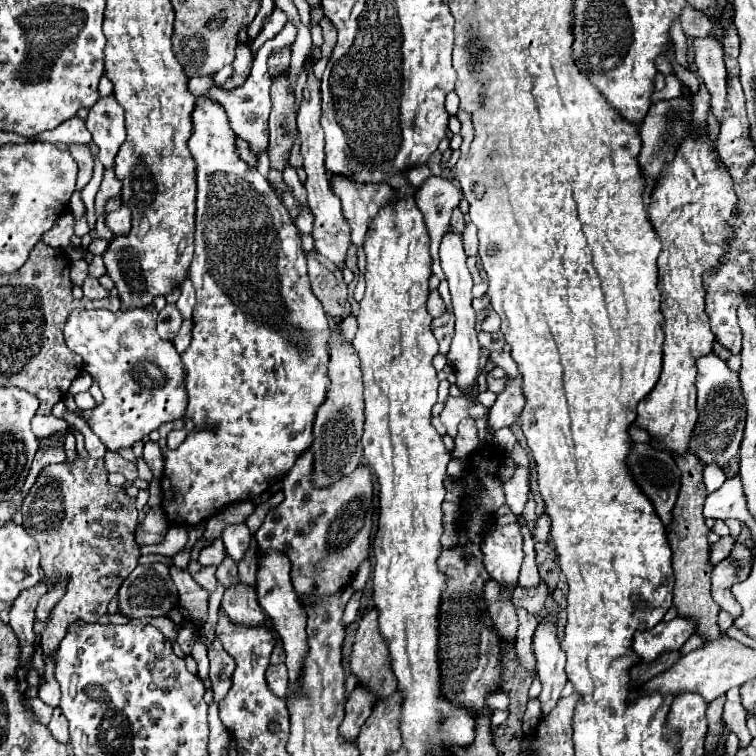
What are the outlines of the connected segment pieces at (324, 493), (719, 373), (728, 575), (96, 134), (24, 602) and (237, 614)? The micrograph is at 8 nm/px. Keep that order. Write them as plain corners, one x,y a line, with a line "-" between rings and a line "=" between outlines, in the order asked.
306,451
298,457
294,467
286,473
282,479
284,483
284,501
276,507
272,507
266,513
266,519
262,527
254,533
254,539
258,541
258,549
266,553
266,549
276,549
284,553
290,563
290,577
292,585
298,597
306,595
330,595
340,589
344,589
350,581
356,569
362,561
366,561
370,555
370,535
372,535
372,473
360,465
354,473
348,477
342,477
338,483
334,483
328,489
314,489
306,479
310,479
310,465
312,465
312,453
=
710,353
706,357
700,357
698,361
696,389
698,389
698,423
692,433
692,453
702,461
704,467
714,463
720,469
726,469
730,461
736,459
738,455
746,419
746,409
742,403
738,403
738,399
742,399
738,375
728,369
726,361
=
736,541
730,555
712,569
712,597
732,617
738,617
740,605
736,603
730,587
738,581
744,581
750,575
752,561
754,561
754,549
=
114,95
102,97
96,101
94,107
90,107
86,127
92,133
94,143
98,145
100,161
104,169
114,167
114,157
126,139
124,129
124,107
116,101
=
40,581
38,585
34,585
34,589
26,589
18,595
18,599
14,601
14,605
10,607
10,627
14,629
14,633
20,639
20,669
28,671
32,669
32,659
34,659
34,609
38,599
46,593
46,583
=
238,583
234,589
226,589
222,609
234,625
262,627
266,623
266,615
256,601
256,589
246,583

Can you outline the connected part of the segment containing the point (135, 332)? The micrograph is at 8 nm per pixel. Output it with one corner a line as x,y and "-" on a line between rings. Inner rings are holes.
154,307
116,311
116,313
106,309
92,309
92,311
76,309
70,313
64,325
66,345
74,353
82,355
86,371
92,375
92,379
98,381
100,391
104,395
102,405
96,405
94,409
86,411
76,409
76,413
86,421
86,425
94,431
94,435
100,437
100,441
108,447
108,451
132,447
136,441
144,439
150,431
158,429
158,425
182,417
186,409
186,391
182,389
182,361
172,341
160,339
156,331
156,317
158,311

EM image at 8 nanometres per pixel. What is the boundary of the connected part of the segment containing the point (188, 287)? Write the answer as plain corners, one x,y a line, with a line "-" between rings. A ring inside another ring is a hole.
189,278
186,279
186,283
182,283
180,290
181,293
176,307
178,307
178,311
180,311
180,315
182,315
184,319
190,319
190,317
192,317
192,309
194,309
196,304
196,293

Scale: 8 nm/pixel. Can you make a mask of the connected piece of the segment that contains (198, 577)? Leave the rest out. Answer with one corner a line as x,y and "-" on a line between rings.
204,567
200,573
194,575
194,581
200,587
204,587
208,593
214,593
214,589
216,589
216,577
214,577
214,573
216,573
216,567

